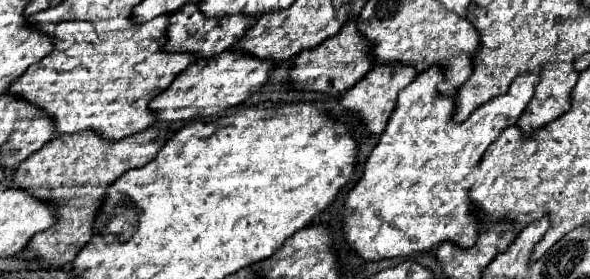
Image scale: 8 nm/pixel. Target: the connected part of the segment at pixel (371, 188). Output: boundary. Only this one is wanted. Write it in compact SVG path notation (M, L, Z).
M428 67L402 89L378 145L364 163L362 179L344 201L342 225L352 249L368 261L378 261L414 255L444 241L472 247L480 235L480 213L468 195L474 185L470 175L502 129L520 119L540 73L542 69L534 69L518 75L508 93L484 103L462 123L454 121L456 95L442 95L436 89L444 83L442 67Z

